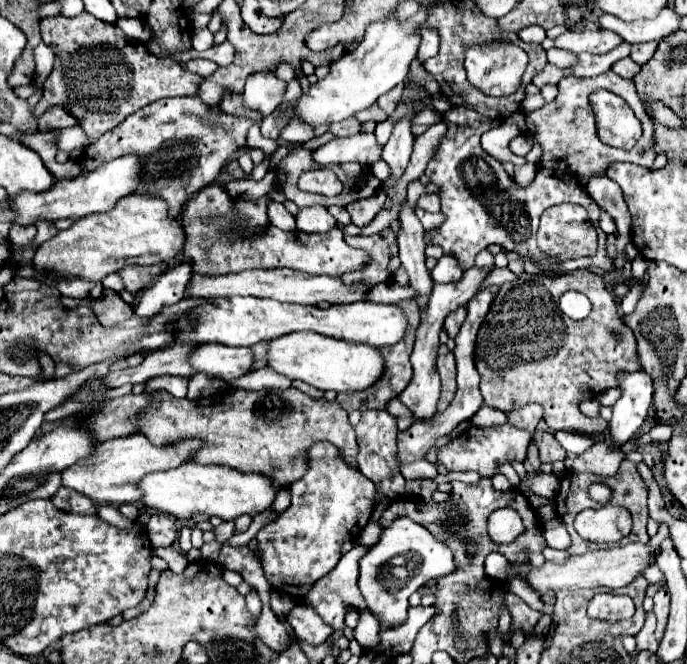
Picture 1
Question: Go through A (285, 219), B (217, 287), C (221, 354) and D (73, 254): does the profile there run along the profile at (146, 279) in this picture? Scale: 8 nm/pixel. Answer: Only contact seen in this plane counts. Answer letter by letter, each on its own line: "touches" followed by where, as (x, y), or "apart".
A: apart
B: apart
C: apart
D: touches (141, 264)

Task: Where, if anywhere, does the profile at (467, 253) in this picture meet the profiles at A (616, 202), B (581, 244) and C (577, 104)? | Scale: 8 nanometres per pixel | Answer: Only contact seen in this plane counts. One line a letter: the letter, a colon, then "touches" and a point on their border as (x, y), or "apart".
A: touches (593, 200)
B: touches (592, 226)
C: touches (569, 175)

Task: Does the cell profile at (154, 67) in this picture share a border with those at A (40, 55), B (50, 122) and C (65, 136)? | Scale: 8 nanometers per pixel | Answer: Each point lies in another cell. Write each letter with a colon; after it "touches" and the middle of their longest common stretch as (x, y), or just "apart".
A: touches (53, 60)
B: touches (63, 109)
C: touches (84, 133)

